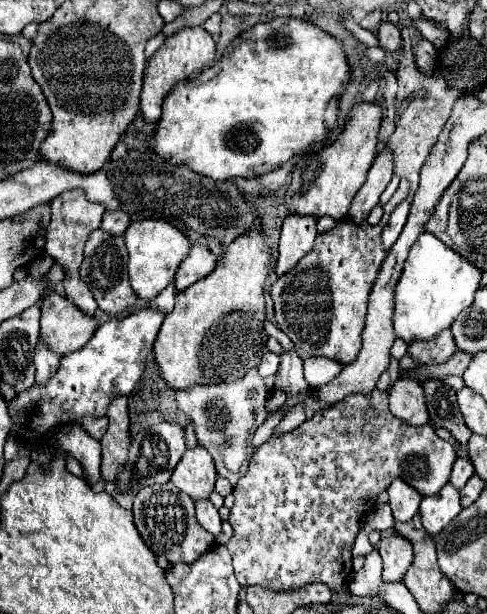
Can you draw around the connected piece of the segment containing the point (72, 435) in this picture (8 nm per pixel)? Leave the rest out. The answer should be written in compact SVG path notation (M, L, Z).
M68 424L58 432L58 450L80 462L88 484L100 480L100 442L90 438L80 424Z

